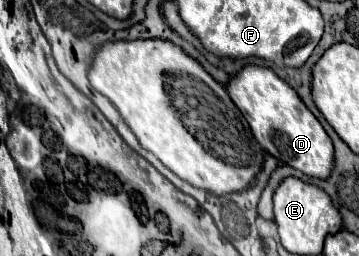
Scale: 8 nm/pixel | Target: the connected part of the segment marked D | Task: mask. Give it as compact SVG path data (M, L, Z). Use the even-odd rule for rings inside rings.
M250 64L228 80L226 92L266 152L278 158L278 162L284 162L308 176L328 178L328 170L332 170L332 140L316 116L304 106L304 102L300 102L298 94L282 78L278 78L270 68Z

